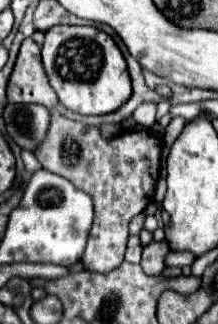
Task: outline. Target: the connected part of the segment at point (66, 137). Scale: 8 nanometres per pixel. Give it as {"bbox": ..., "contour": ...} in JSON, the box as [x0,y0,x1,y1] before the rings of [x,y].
{"bbox":[35,110,161,272],"contour":[[[53,110],[49,134],[35,156],[45,170],[67,178],[93,200],[95,220],[81,260],[85,270],[109,272],[123,262],[125,244],[129,238],[129,220],[143,212],[153,200],[153,190],[161,168],[161,149],[161,139],[151,130],[129,130],[115,136],[113,140],[103,140],[97,128],[63,118],[57,110]]]}

